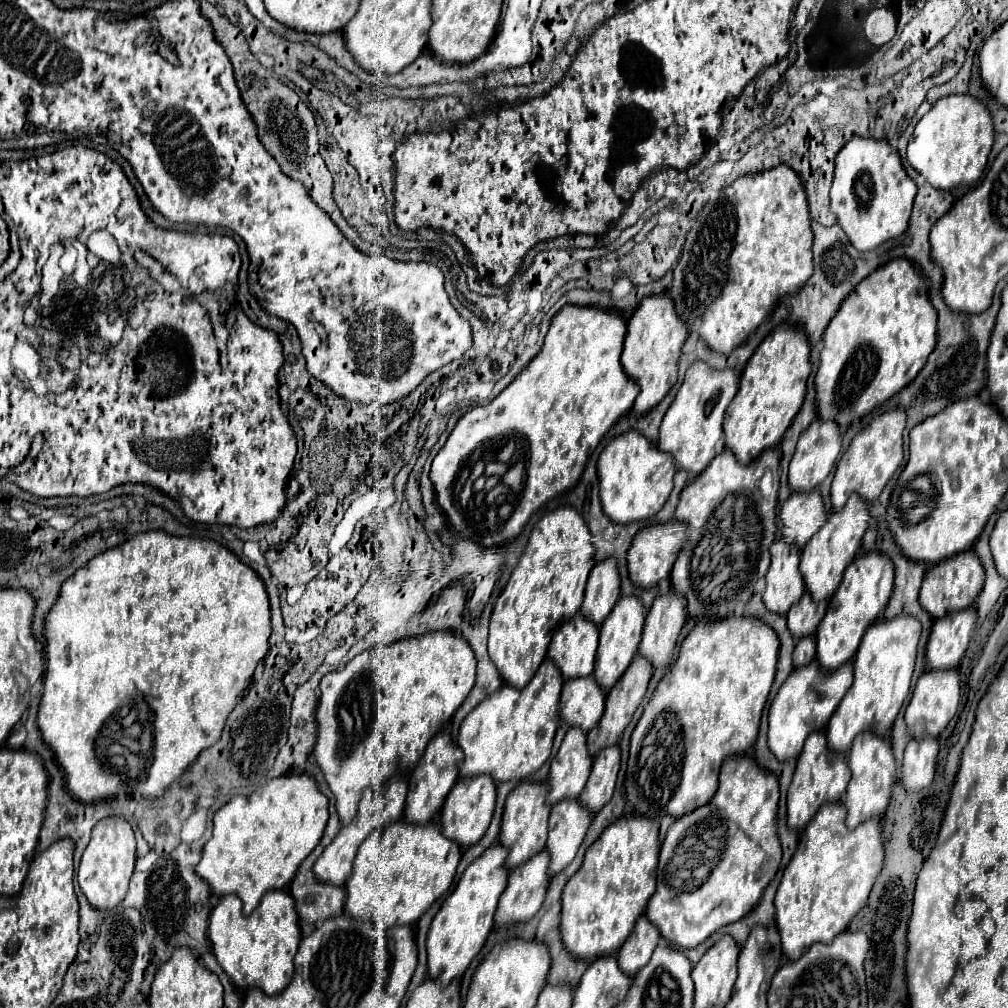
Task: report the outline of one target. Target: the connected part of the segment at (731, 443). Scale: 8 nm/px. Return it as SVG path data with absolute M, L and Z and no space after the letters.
M781 323L763 339L747 361L739 393L725 413L725 445L735 453L739 463L751 463L751 459L755 459L763 449L779 445L783 433L803 405L807 377L811 373L809 355L811 343L807 343L807 335Z

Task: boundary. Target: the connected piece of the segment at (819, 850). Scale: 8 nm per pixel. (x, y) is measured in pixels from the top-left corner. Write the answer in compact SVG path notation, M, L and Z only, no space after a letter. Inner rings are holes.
M827 803L827 807L819 809L819 815L807 823L807 827L801 833L797 851L793 859L789 861L787 869L783 871L781 885L775 895L775 909L777 909L777 929L783 943L783 953L795 961L811 947L811 943L831 943L831 939L839 933L843 933L849 925L849 921L865 907L871 887L875 885L875 879L879 877L879 871L883 867L883 825L881 817L869 819L867 823L861 823L855 829L849 829L845 825L847 809L843 803Z

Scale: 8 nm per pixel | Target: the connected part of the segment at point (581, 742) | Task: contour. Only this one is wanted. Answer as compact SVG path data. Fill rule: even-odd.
M571 727L559 747L559 753L551 761L549 771L549 797L547 803L563 799L577 799L583 791L593 757L587 751L587 735L579 727Z

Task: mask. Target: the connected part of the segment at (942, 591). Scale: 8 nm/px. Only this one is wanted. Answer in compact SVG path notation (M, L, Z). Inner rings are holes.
M963 551L955 557L949 557L935 567L931 567L923 579L919 601L921 607L935 619L945 617L947 613L961 611L965 607L971 607L983 589L983 563L979 563L979 557L975 551Z

